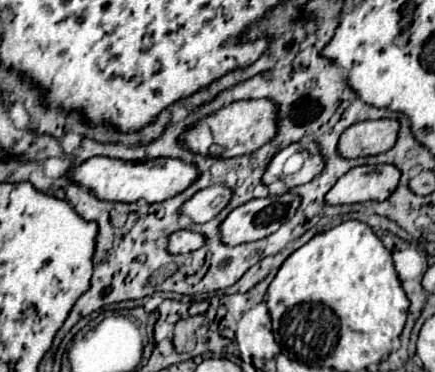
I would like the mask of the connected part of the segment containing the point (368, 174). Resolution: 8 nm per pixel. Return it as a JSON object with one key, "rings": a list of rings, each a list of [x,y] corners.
{"rings":[[[361,165],[345,173],[325,195],[325,201],[327,205],[385,201],[395,193],[399,179],[401,171],[395,165],[379,165],[373,171],[371,165]]]}

